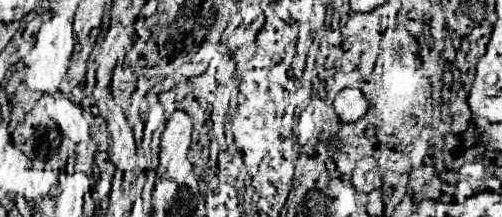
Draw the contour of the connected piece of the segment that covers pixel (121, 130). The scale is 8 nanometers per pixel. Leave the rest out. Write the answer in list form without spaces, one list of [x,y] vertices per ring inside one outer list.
[[[96,87],[96,105],[100,115],[108,123],[108,133],[112,137],[110,147],[110,161],[120,171],[132,171],[136,167],[136,145],[132,129],[122,113],[122,109],[112,99],[108,87]]]

